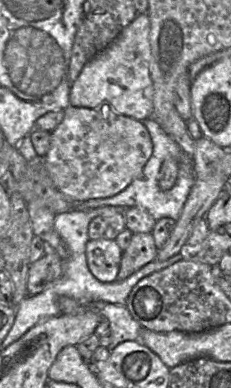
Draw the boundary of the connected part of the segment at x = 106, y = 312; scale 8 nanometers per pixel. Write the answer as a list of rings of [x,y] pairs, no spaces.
[[[97,301],[89,303],[88,308],[98,313],[102,319],[109,320],[111,343],[107,347],[112,351],[124,341],[136,341],[140,338],[141,324],[134,319],[126,304],[116,305],[110,302]]]

